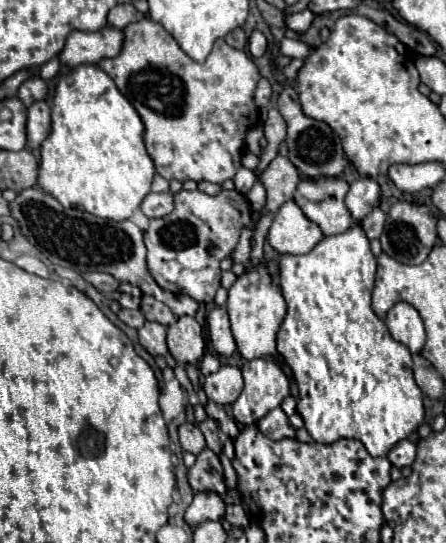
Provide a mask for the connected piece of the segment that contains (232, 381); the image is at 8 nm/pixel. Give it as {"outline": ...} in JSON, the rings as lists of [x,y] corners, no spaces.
{"outline":[[[232,365],[220,367],[218,373],[212,373],[212,375],[206,377],[204,391],[206,391],[208,399],[218,403],[220,407],[232,405],[238,399],[240,391],[242,391],[242,373],[240,373],[240,369],[232,367]]]}

